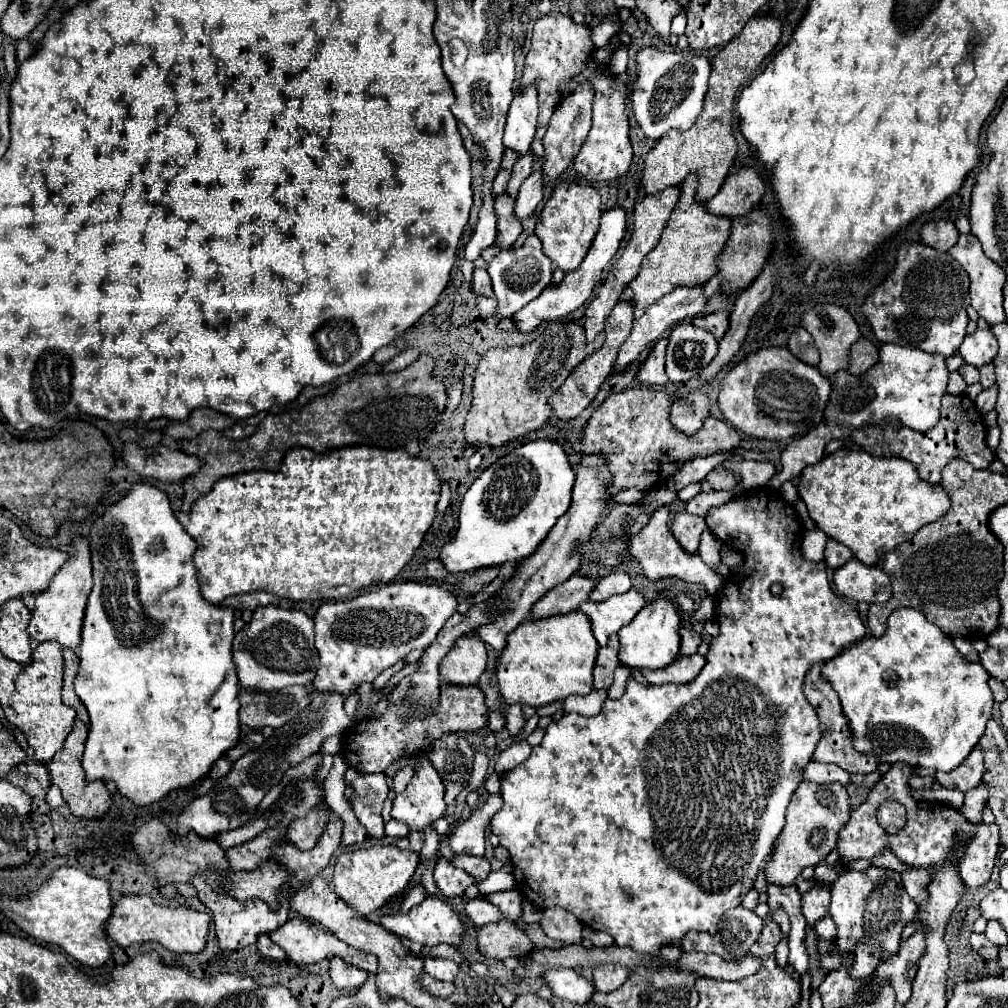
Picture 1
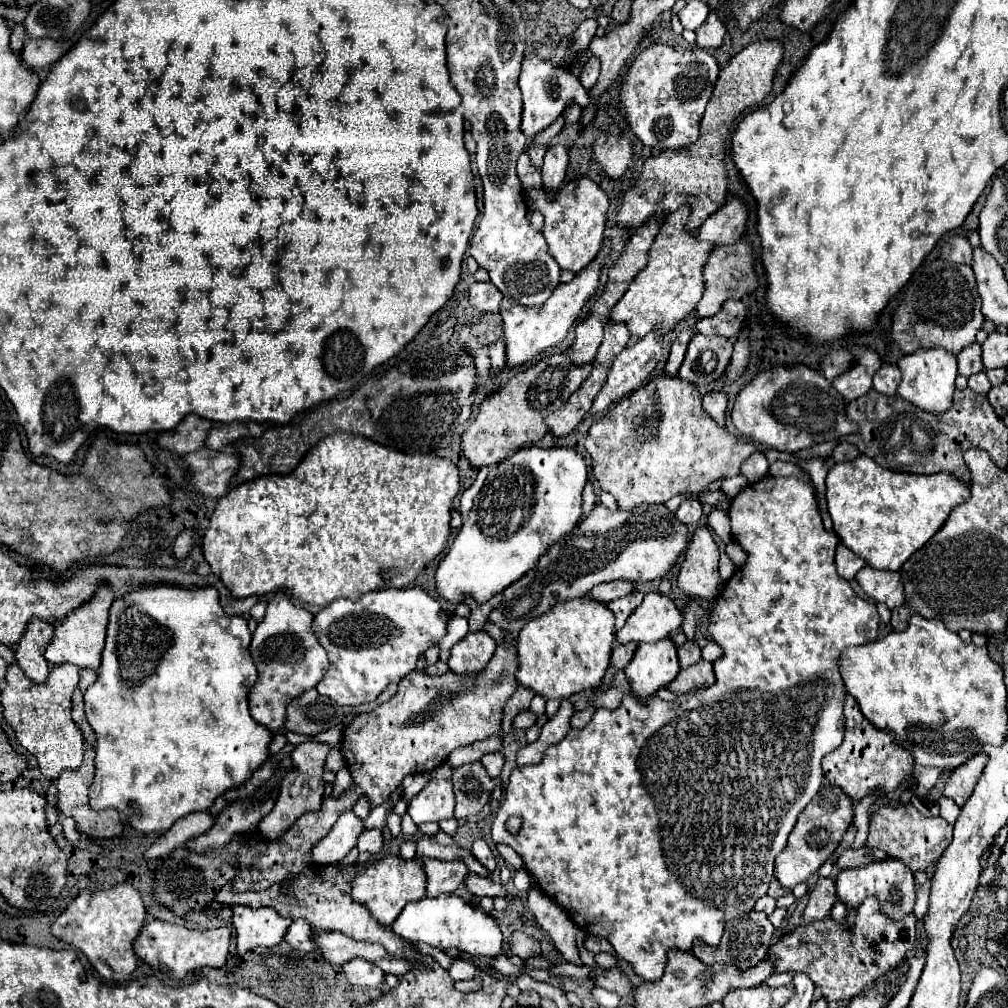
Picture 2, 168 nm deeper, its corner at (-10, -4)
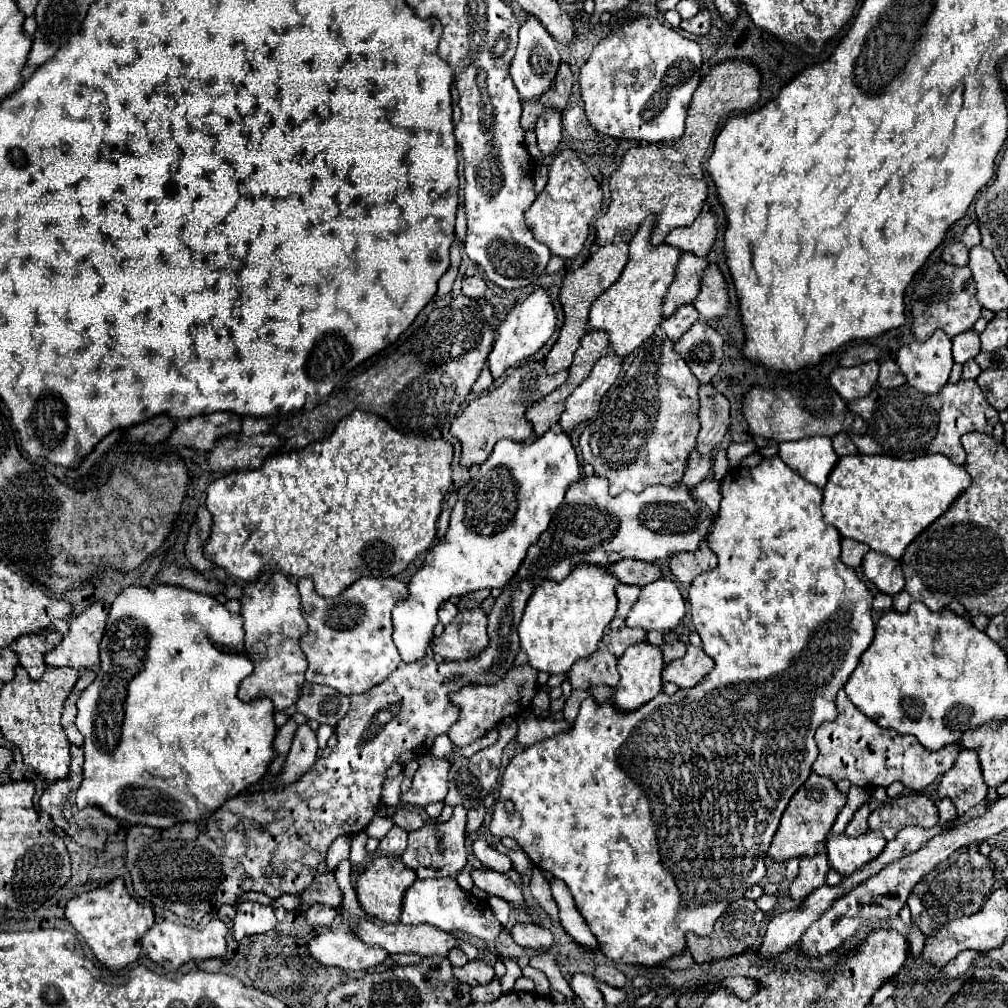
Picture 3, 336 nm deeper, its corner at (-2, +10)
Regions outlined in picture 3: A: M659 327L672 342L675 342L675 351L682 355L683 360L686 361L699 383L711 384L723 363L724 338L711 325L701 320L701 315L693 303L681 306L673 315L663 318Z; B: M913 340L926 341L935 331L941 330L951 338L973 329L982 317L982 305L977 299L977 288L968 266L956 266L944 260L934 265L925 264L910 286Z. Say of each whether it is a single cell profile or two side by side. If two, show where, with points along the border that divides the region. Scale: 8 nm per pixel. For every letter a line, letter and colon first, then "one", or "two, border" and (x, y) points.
A: two, border (700, 320), (696, 320), (677, 339), (677, 342)
B: one

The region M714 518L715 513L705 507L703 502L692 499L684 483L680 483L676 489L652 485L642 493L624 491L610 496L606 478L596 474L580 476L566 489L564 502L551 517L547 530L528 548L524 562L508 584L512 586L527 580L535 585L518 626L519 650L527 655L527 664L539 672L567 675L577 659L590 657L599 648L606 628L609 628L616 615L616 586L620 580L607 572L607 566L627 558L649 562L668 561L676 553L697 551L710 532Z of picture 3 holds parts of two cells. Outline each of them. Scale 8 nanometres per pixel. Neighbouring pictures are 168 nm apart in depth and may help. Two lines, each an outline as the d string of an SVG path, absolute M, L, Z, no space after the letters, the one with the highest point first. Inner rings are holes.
M583 474L578 481L569 485L569 489L566 489L564 502L551 517L547 530L537 542L534 542L534 545L528 548L524 562L520 564L515 577L508 585L519 584L525 580L533 582L535 586L542 584L544 580L562 581L581 564L595 564L607 568L627 558L649 562L668 561L676 553L697 551L710 532L714 518L715 513L705 507L703 502L692 499L684 483L680 483L676 489L670 486L652 485L646 487L642 493L624 491L619 495L610 496L609 481L606 478L596 474Z
M581 564L562 581L544 580L542 584L535 586L518 626L519 650L527 655L527 664L539 672L567 675L577 659L590 657L591 653L599 648L606 628L609 628L616 615L616 586L619 583L620 580L607 572L607 568L595 564Z

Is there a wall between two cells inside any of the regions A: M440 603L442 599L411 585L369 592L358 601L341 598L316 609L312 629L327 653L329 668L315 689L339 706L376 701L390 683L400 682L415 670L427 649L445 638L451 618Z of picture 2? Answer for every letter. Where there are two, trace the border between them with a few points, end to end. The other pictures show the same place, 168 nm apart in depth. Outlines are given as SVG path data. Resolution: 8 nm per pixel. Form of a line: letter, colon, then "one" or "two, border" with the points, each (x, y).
A: one

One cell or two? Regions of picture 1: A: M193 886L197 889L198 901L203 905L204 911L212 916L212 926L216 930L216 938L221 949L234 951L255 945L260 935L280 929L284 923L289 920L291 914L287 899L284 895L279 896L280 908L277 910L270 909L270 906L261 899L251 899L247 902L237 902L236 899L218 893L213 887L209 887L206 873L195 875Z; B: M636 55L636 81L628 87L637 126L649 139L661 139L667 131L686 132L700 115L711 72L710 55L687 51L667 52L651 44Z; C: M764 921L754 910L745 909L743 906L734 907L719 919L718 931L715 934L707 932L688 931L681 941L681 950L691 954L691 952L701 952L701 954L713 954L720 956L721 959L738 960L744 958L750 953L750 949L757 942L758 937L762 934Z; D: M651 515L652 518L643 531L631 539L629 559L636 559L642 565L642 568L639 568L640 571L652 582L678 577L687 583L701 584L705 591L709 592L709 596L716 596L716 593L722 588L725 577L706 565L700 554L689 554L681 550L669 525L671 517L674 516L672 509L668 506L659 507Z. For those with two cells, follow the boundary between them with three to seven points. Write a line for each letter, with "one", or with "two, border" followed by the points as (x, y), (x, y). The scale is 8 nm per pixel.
A: one
B: one
C: one
D: one

